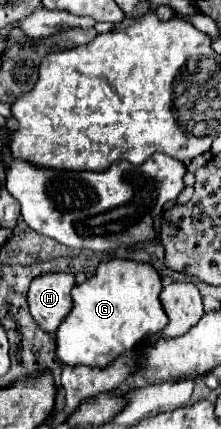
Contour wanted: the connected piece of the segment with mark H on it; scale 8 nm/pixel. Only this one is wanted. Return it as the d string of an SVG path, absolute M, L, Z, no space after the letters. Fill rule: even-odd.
M43 274L33 280L27 292L27 302L33 320L41 330L53 334L61 320L71 312L73 274Z

